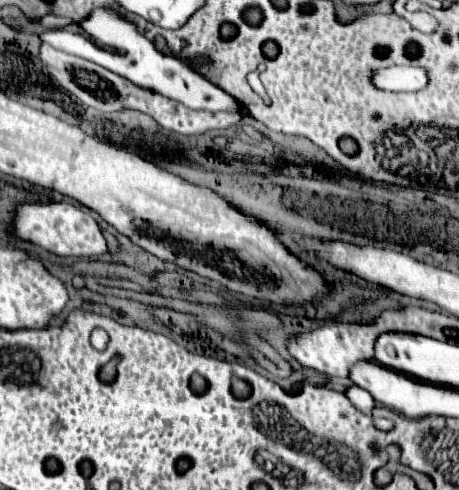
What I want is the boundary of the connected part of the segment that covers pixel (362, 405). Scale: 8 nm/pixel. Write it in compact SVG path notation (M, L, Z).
M353 385L353 387L347 389L347 397L351 399L351 403L353 403L359 411L363 411L365 415L371 415L371 409L375 407L375 401L373 401L373 397L369 395L369 391Z

